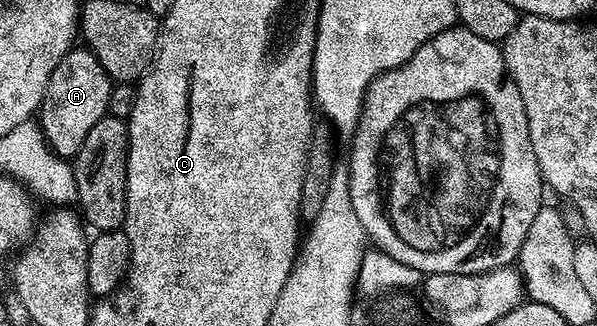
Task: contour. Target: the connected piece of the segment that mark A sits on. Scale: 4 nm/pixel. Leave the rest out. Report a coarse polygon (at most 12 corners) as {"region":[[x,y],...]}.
{"region":[[85,47],[57,63],[37,124],[73,159],[102,117],[112,80]]}

